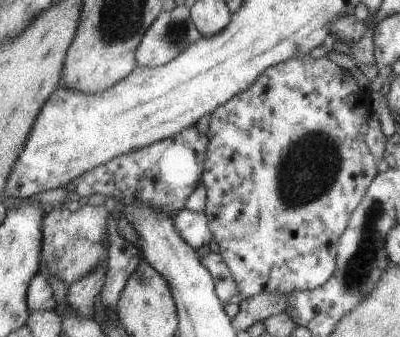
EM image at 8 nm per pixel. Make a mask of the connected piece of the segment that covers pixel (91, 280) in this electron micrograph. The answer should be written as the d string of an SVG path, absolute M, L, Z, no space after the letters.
M104 264L97 271L93 271L91 275L75 281L70 286L69 293L67 293L67 305L71 309L75 309L81 317L98 318L95 313L95 297L100 295L104 289L106 269L107 264Z

